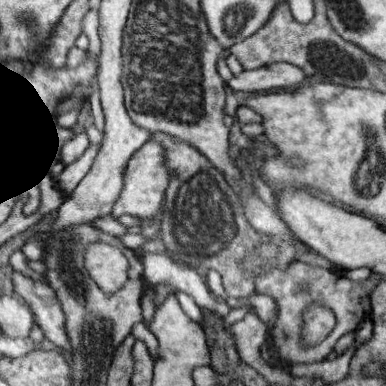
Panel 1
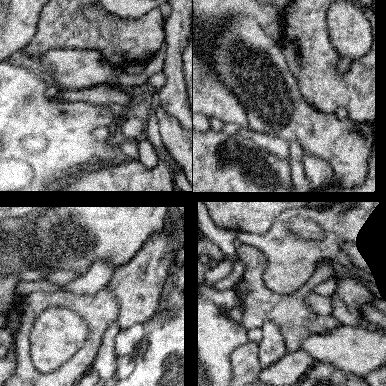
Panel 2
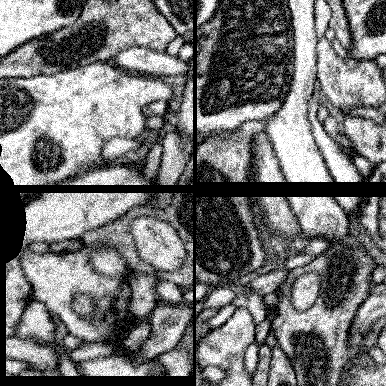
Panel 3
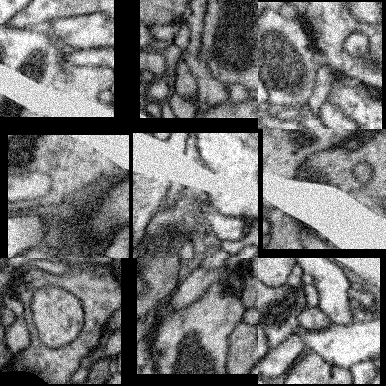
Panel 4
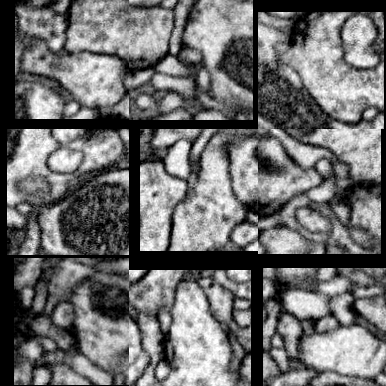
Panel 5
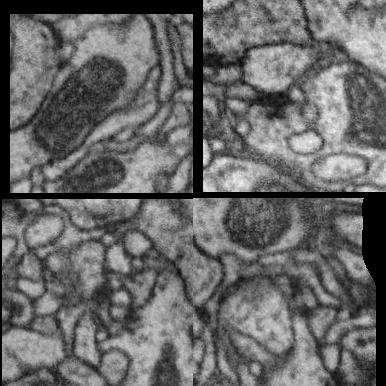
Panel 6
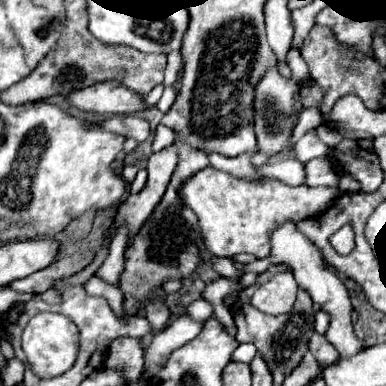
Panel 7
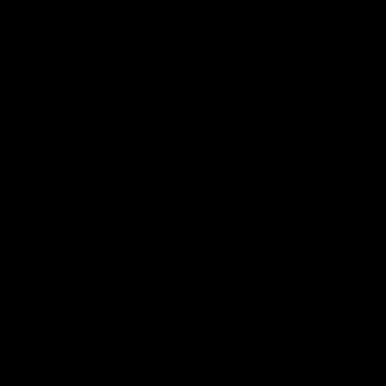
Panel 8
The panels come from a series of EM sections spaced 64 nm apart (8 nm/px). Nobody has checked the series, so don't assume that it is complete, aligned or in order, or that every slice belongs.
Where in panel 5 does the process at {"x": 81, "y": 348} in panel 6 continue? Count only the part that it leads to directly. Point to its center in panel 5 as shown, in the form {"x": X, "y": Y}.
{"x": 290, "y": 328}

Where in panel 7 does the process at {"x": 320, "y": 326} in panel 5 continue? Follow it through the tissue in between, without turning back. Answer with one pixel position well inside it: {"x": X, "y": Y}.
{"x": 327, "y": 356}

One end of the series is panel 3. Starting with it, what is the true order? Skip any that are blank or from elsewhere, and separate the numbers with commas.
3, 1, 7, 4, 2, 6, 5

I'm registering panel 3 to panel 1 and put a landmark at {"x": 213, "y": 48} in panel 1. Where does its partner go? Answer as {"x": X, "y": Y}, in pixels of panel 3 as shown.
{"x": 203, "y": 28}

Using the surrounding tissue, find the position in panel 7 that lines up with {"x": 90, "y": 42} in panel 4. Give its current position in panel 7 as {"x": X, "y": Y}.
{"x": 94, "y": 112}

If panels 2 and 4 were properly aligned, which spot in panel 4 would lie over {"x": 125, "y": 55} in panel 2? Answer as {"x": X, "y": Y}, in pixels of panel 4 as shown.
{"x": 149, "y": 20}

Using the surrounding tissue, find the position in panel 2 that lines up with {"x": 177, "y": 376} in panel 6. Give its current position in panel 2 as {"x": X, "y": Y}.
{"x": 162, "y": 385}

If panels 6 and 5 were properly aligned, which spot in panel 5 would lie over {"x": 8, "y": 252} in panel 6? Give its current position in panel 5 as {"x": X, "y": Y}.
{"x": 352, "y": 236}

